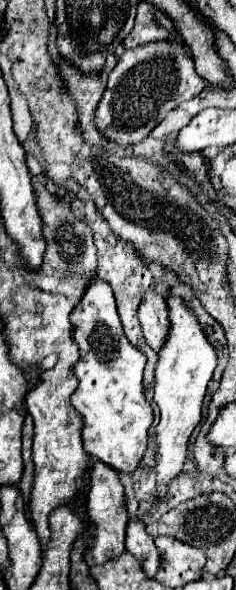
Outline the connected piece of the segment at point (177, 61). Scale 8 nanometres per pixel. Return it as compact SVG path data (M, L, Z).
M166 39L126 49L108 77L104 97L96 111L96 125L108 139L122 147L138 143L150 135L172 107L194 99L204 87L206 81L196 73L188 47L182 41Z

